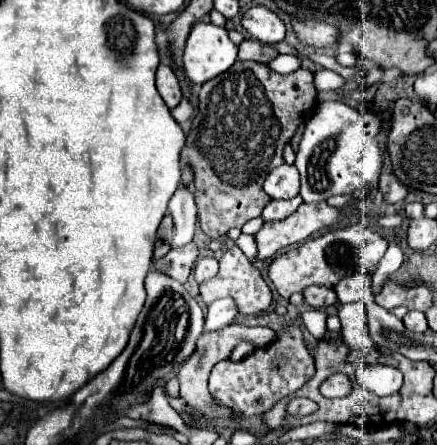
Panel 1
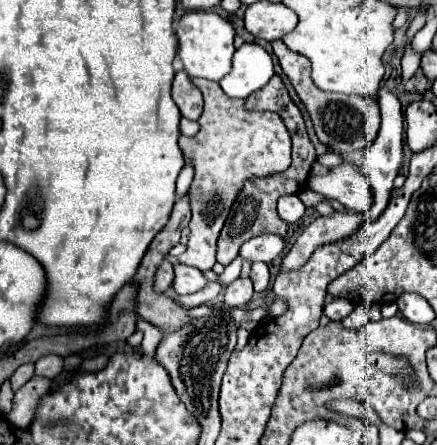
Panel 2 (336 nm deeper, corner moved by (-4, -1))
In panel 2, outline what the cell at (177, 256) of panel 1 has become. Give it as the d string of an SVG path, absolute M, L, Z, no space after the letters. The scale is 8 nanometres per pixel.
M165 259L161 265L159 265L159 269L157 269L157 273L155 273L155 281L153 281L153 289L157 289L157 291L167 291L169 287L171 287L171 283L173 283L173 265Z

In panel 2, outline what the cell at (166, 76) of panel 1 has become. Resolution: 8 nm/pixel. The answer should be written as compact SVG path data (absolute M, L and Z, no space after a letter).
M185 71L175 73L171 95L173 95L173 101L185 119L191 119L191 121L199 119L199 115L203 113L203 95L191 83L191 79Z

